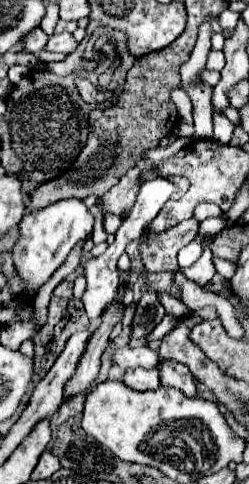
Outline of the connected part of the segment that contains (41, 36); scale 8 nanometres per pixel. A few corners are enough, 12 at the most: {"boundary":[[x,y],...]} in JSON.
{"boundary":[[37,27],[25,41],[23,51],[37,53],[49,37]]}

